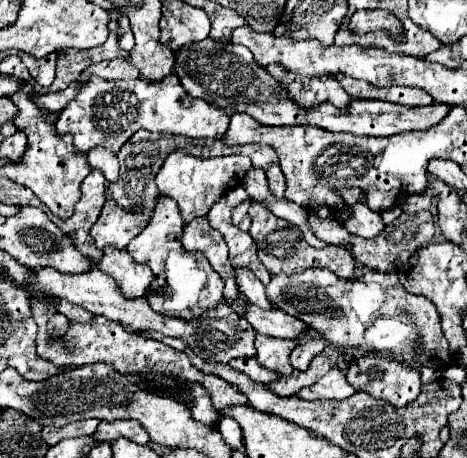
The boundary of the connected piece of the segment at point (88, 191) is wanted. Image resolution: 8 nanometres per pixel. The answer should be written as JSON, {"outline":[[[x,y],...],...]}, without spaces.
{"outline":[[[93,169],[81,183],[81,199],[69,219],[59,219],[55,215],[49,215],[49,219],[71,237],[73,245],[81,253],[87,253],[89,247],[93,247],[93,241],[89,237],[89,229],[97,221],[103,205],[107,201],[107,181],[101,171]]]}

